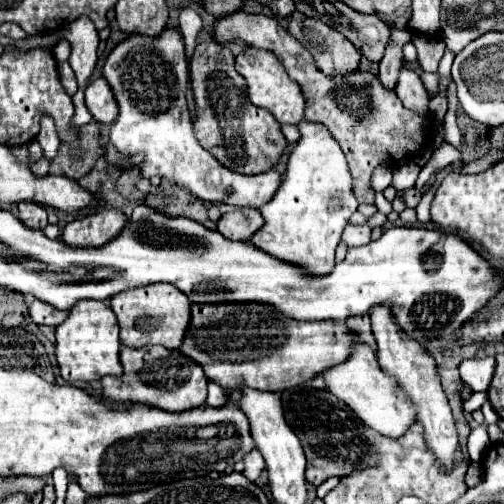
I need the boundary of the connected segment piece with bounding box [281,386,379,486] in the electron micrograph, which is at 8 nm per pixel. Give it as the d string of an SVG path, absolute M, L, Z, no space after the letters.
M313 386L291 388L283 392L283 408L287 414L287 422L303 444L307 456L307 482L319 486L321 482L337 476L351 476L357 470L365 470L369 466L377 466L379 456L373 444L367 442L363 434L363 422L357 414L339 398L329 394L319 394L325 390L315 390Z

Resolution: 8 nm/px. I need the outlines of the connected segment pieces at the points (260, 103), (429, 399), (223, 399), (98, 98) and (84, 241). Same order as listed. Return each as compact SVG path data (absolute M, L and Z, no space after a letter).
M247 48L235 58L235 70L247 80L247 94L257 108L269 110L281 124L299 124L303 120L303 108L305 108L303 94L297 82L293 82L287 76L283 64L277 60L273 52L259 50L259 48Z
M377 304L369 310L371 316L371 332L377 340L377 358L381 368L395 376L397 382L403 386L403 390L411 396L411 400L417 406L417 420L423 424L425 428L425 440L429 444L429 448L433 450L433 454L439 458L439 462L443 464L443 468L449 472L453 470L453 454L459 446L457 440L457 430L455 430L455 420L451 416L451 408L447 402L447 396L441 388L441 380L439 380L439 372L437 372L437 362L433 358L433 354L421 346L417 340L409 338L407 334L401 334L401 326L397 324L397 320L393 318L393 312L389 308L389 304Z
M209 382L208 384L208 395L205 401L207 406L211 407L221 407L226 404L228 396L225 390L222 390L220 387L217 387L214 382Z
M97 78L87 86L85 104L97 122L111 124L117 120L119 106L117 106L113 90L105 78Z
M105 208L91 216L85 216L81 220L73 220L65 226L61 240L67 242L67 246L77 248L99 248L117 238L125 226L127 218L115 210Z

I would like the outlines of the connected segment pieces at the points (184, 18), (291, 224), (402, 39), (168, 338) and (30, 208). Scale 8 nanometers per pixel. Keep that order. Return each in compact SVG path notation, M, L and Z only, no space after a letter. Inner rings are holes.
M185 6L185 8L181 10L179 22L181 22L179 30L181 30L181 36L183 36L183 40L185 40L185 56L187 56L187 62L189 62L191 56L193 56L193 50L195 50L195 46L197 46L195 38L197 38L199 30L201 30L201 18L199 18L197 12L193 12L193 8Z
M303 120L299 130L301 138L289 156L283 182L273 200L261 208L265 226L257 230L249 242L277 260L299 266L311 276L325 276L333 272L335 248L341 240L341 232L347 220L357 210L359 202L351 192L345 154L333 136L325 130L325 126Z
M391 30L391 42L387 46L387 52L379 64L379 78L381 84L389 90L395 90L399 70L401 70L401 60L403 60L403 44L409 42L411 32L409 30Z
M153 284L137 290L125 290L111 298L111 310L117 316L121 342L131 348L143 348L147 344L161 344L165 348L179 348L191 322L191 302L169 284Z
M21 202L19 204L19 220L33 230L43 230L47 226L47 212L41 204Z

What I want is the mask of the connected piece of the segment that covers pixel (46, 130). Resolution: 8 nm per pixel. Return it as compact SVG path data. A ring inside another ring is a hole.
M43 116L43 118L41 118L41 132L39 132L39 136L37 136L37 142L41 144L45 158L55 158L61 140L59 140L57 130L55 130L55 124L51 122L49 116Z

